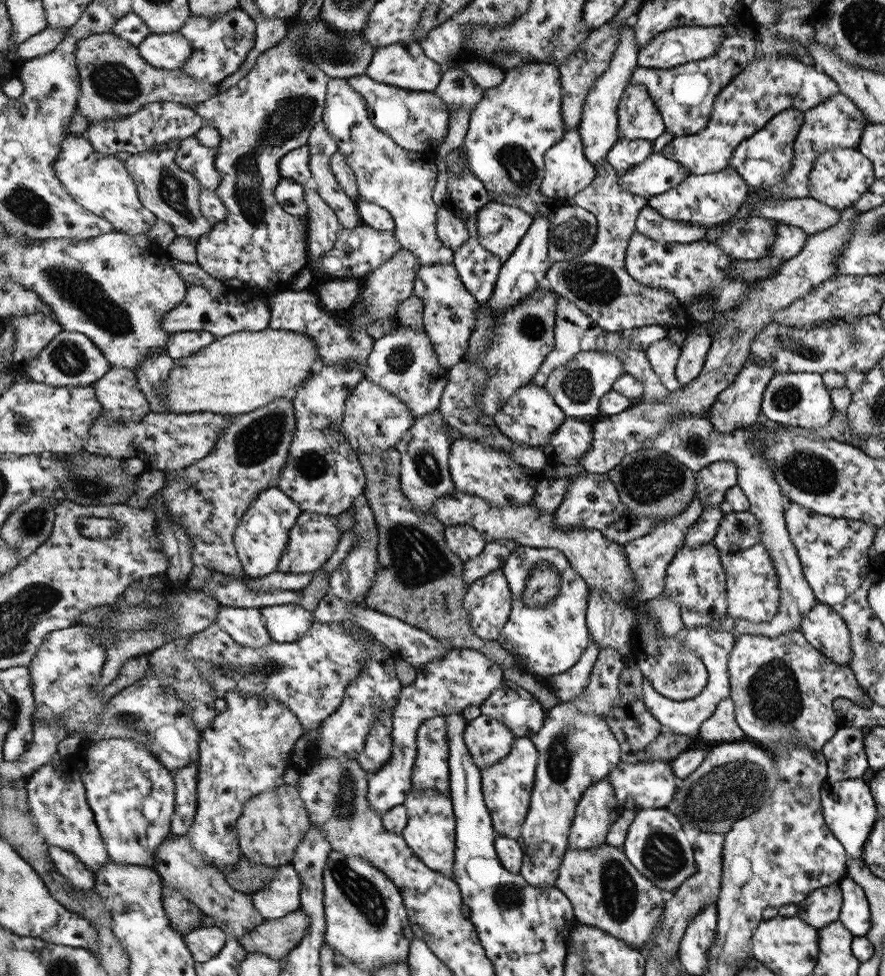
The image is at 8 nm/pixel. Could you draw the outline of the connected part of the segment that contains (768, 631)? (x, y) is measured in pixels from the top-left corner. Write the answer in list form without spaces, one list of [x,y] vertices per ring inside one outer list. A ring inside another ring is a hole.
[[[680,412],[680,415],[676,415],[668,421],[667,430],[655,439],[654,449],[672,456],[695,474],[706,469],[712,462],[724,462],[724,460],[728,460],[738,467],[738,486],[751,503],[749,511],[759,518],[762,527],[760,544],[767,548],[768,554],[775,562],[775,569],[778,571],[782,604],[779,606],[779,612],[768,622],[748,622],[736,618],[733,620],[735,630],[740,635],[762,634],[768,638],[779,637],[792,630],[800,630],[803,616],[815,608],[818,599],[803,573],[799,548],[792,543],[787,530],[785,509],[782,507],[783,490],[772,472],[771,463],[764,458],[763,450],[760,450],[760,438],[756,438],[754,432],[744,429],[728,434],[720,433],[716,431],[715,424],[712,424],[705,415],[698,416],[690,415],[690,412]]]

